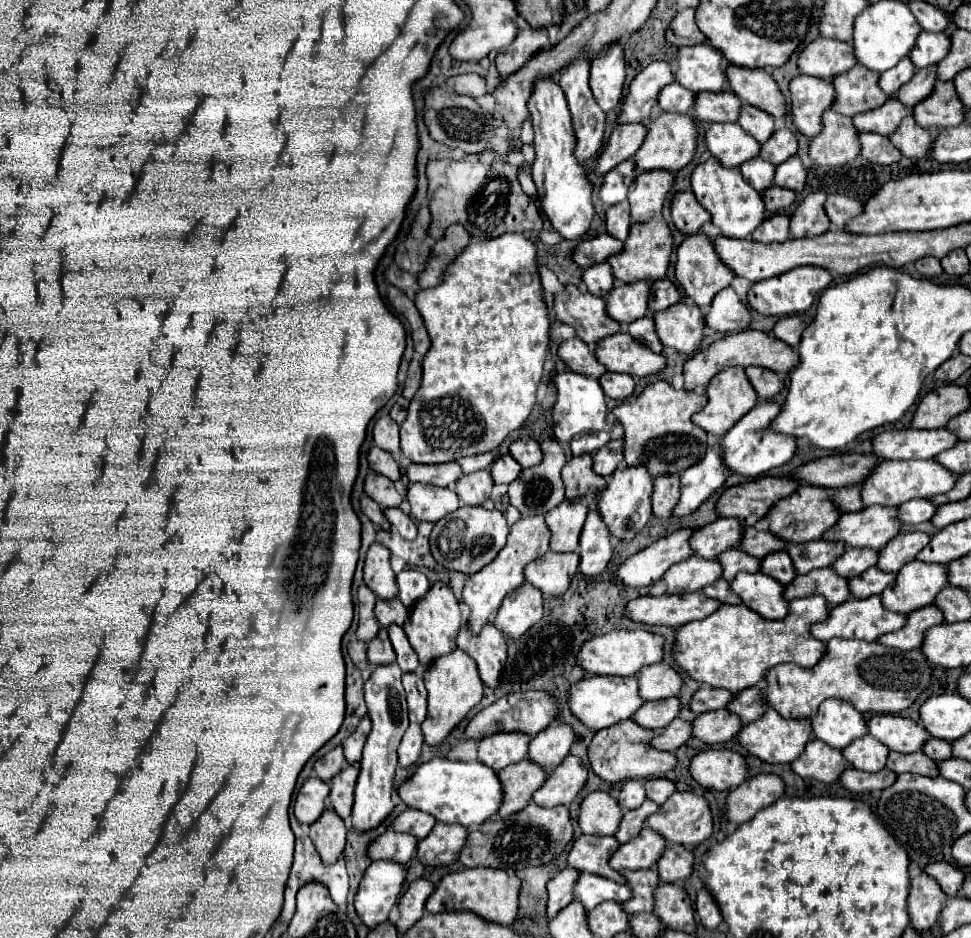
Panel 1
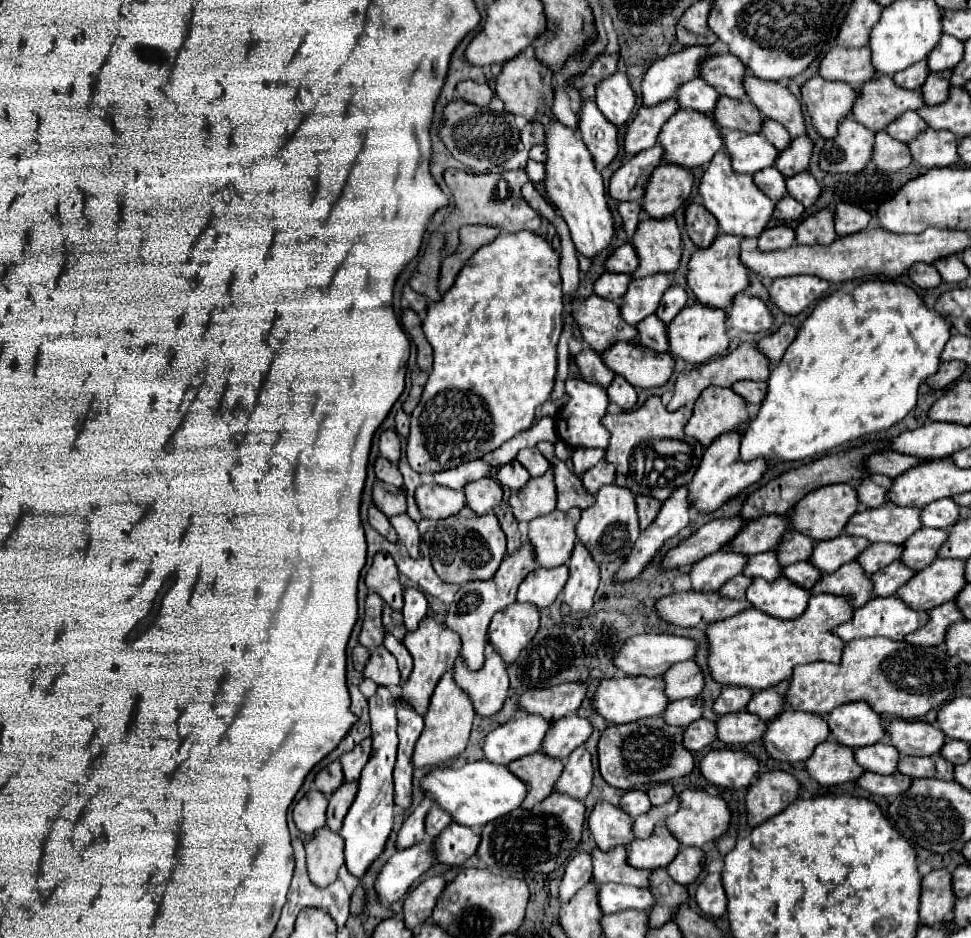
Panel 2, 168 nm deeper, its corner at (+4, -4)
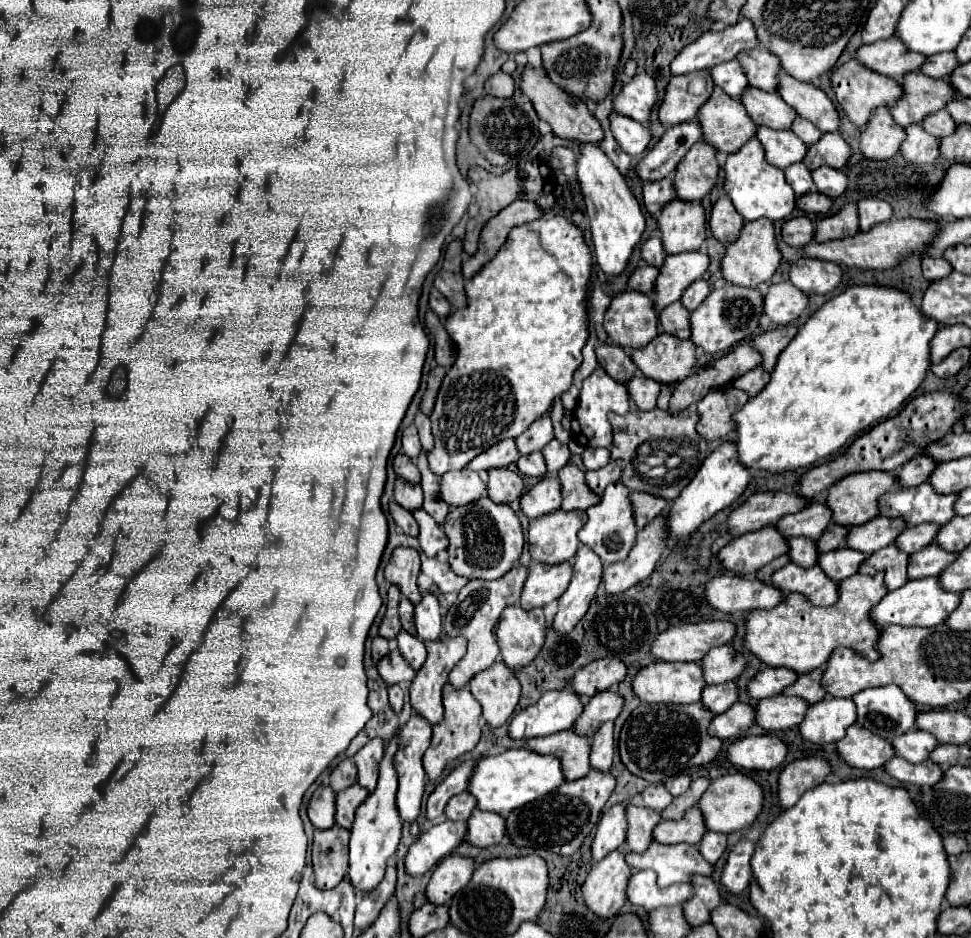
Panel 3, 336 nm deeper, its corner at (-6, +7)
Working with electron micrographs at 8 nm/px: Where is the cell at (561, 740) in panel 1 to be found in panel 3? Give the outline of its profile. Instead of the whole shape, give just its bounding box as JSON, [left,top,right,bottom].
[575,690,623,736]

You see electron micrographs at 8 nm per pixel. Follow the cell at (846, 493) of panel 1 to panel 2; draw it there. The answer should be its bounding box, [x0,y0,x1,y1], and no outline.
[857,475,893,509]

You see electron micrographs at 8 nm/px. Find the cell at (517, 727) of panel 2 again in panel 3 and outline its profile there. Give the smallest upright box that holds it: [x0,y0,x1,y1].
[509,688,583,740]

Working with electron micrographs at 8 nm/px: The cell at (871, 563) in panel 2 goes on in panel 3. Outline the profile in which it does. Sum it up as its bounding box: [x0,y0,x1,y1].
[895,524,941,554]

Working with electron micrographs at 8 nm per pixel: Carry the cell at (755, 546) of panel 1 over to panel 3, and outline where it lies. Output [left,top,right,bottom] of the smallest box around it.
[817,524,849,552]

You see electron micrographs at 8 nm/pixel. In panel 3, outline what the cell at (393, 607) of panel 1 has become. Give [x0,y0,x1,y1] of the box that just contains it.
[399,596,415,634]

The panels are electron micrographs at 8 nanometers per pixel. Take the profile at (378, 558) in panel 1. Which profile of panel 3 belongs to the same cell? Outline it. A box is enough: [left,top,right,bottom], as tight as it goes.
[385,548,421,604]

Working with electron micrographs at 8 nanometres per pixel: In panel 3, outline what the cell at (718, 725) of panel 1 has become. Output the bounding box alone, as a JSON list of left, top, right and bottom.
[757,696,811,730]

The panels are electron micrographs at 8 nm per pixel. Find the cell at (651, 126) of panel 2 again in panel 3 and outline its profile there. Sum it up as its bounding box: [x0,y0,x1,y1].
[659,70,715,126]

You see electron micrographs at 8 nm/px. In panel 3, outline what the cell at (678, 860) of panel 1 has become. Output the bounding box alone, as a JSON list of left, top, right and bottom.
[699,832,727,864]

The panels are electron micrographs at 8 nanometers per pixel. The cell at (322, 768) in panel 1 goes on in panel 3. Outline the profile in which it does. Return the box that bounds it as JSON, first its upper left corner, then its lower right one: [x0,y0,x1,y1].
[331,758,357,792]

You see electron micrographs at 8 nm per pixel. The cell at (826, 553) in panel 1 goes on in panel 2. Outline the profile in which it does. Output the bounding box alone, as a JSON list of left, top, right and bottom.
[809,535,869,573]

